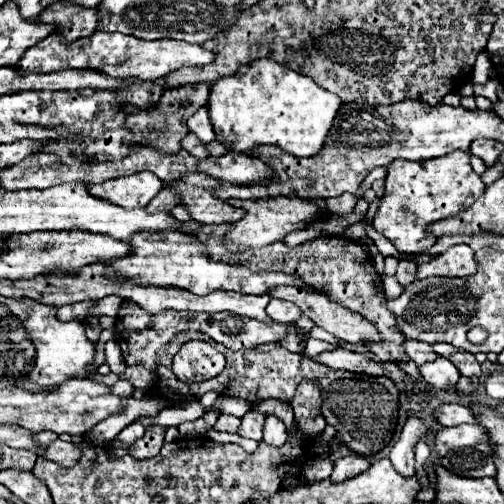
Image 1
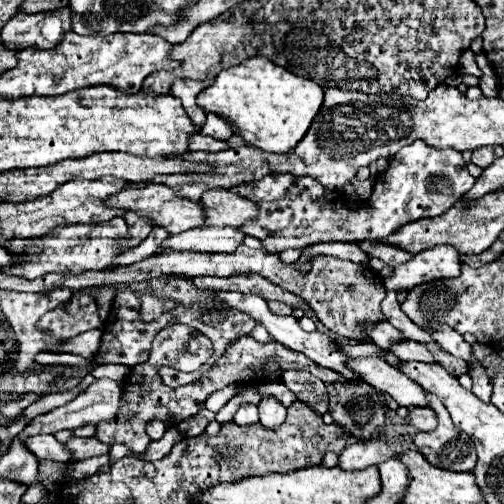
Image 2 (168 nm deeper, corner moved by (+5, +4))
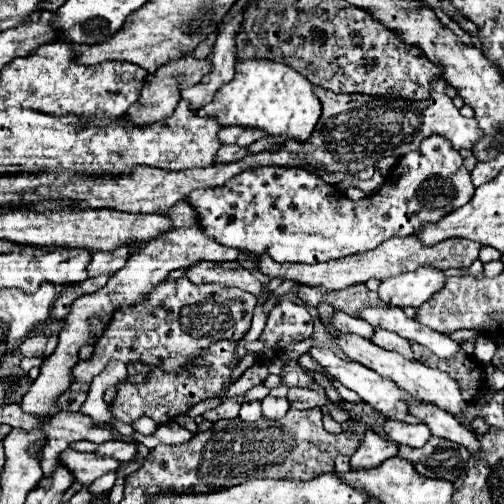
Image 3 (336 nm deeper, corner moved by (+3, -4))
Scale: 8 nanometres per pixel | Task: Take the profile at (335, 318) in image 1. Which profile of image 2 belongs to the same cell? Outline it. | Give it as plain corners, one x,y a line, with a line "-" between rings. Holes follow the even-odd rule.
197,276
193,278
193,284
201,290
237,290
243,294
257,294
263,296
265,300
279,300
293,310
303,310
309,312
311,308
305,304
303,298
295,296
293,292
283,290
281,286
265,280
263,276
231,276
231,278
213,278
213,276

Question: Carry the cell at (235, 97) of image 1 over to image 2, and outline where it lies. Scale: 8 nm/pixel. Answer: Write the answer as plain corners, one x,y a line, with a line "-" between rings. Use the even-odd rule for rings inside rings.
257,56
219,72
215,82
199,92
197,104
205,112
223,118
233,128
233,134
241,136
247,144
265,152
283,154
295,148
307,134
311,120
323,104
323,88
309,78
299,78
271,60

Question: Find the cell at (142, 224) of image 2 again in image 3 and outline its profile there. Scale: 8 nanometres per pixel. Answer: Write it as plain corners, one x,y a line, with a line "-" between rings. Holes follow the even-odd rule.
117,248
109,252
95,252
93,262
89,262
89,278
95,278
99,274
115,274
125,266
129,258
127,248

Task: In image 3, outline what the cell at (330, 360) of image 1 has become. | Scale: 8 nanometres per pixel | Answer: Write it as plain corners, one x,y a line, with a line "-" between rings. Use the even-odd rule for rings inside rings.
417,402
411,404
411,414
421,418
429,426
433,436
461,444
463,448
469,450
471,456
481,450
477,436
467,426
463,426
453,414
447,414
445,410
437,408
433,404
417,404

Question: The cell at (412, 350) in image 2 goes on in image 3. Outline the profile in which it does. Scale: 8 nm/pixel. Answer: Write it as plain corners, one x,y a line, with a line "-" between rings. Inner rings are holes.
375,328
373,332
373,338
371,338
373,344
377,344
379,348
383,350
393,350
393,352
399,352
403,354
405,358
413,358
413,352
411,352
411,346
409,346
409,340
389,332
389,330
383,330
383,328

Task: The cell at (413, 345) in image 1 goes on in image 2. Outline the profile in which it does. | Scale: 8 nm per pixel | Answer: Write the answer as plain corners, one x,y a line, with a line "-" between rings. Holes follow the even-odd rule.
387,320
371,326
371,328
369,328
369,336
371,336
371,340
373,340
377,346
381,346
381,348
385,348
385,350
389,350
391,344
395,344
395,342
399,342
399,340
405,338
405,336
403,336
395,326
391,326

